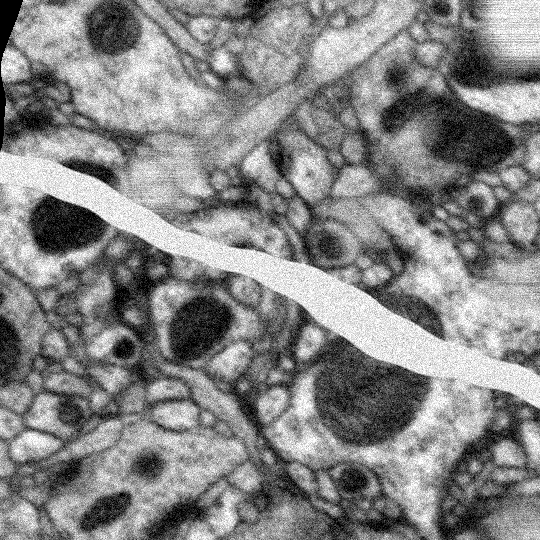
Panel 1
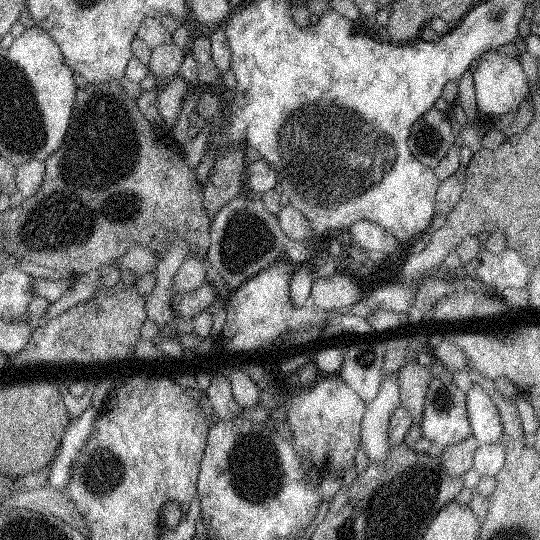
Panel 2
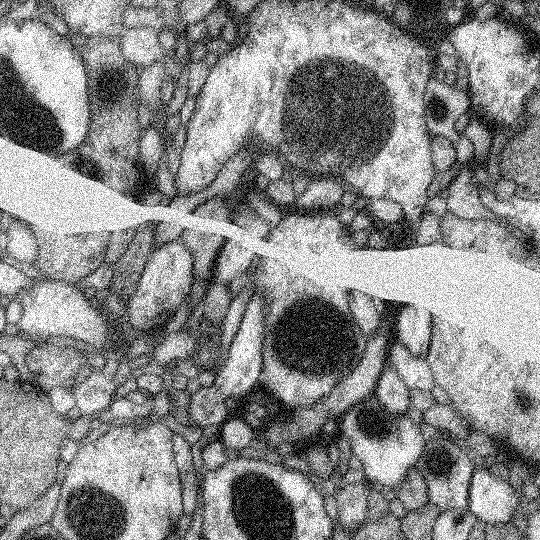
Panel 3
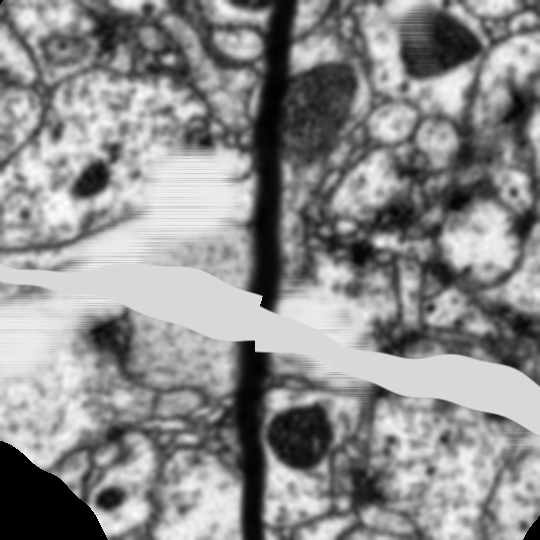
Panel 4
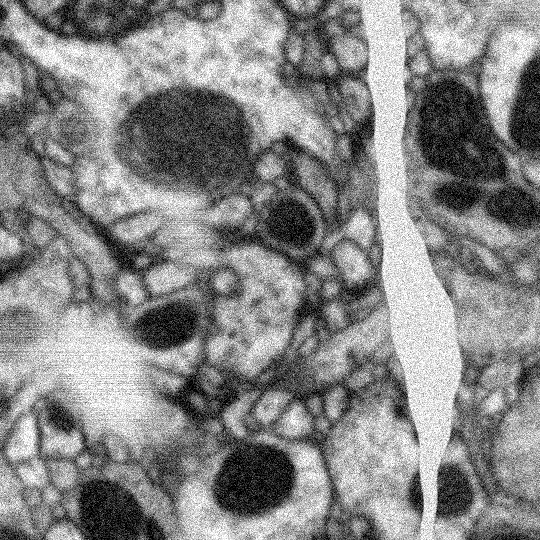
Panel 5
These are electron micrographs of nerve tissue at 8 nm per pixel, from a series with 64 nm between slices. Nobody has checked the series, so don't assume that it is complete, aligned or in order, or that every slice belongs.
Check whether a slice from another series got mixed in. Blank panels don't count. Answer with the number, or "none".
4

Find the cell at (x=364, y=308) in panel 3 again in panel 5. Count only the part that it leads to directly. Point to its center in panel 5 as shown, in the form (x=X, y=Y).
(x=162, y=277)

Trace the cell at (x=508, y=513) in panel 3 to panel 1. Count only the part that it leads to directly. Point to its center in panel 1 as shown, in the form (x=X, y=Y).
(x=31, y=445)

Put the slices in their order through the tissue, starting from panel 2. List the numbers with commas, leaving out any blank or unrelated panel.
2, 5, 1, 3

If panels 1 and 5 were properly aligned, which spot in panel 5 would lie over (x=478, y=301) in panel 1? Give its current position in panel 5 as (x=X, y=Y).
(x=259, y=66)

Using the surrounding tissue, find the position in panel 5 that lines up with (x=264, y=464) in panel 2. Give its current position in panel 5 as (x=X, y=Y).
(x=248, y=477)

